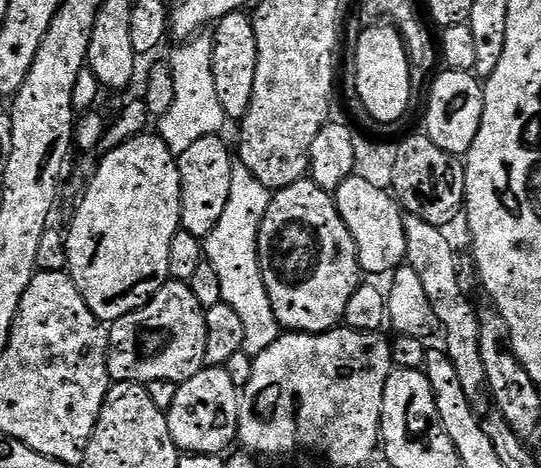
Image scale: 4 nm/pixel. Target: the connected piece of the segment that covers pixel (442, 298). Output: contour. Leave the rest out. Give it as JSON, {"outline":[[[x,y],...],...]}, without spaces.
{"outline":[[[405,215],[404,229],[406,230],[407,267],[418,274],[422,287],[430,297],[430,306],[434,306],[434,314],[438,314],[438,322],[444,336],[443,351],[448,353],[450,362],[454,362],[458,379],[474,405],[483,405],[486,400],[485,392],[486,369],[482,367],[482,342],[480,341],[480,318],[477,305],[468,301],[464,288],[460,285],[460,268],[456,265],[456,248],[448,241],[448,232],[438,226],[430,226],[417,216]]]}

